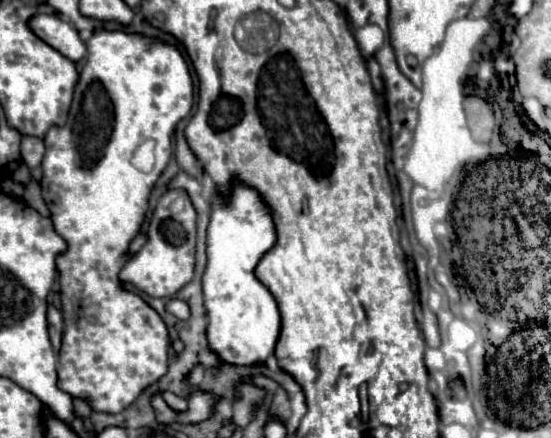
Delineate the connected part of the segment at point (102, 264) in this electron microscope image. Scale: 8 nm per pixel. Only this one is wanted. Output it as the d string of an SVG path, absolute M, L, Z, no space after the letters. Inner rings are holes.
M95 32L89 42L87 42L87 64L79 74L79 82L75 86L75 98L69 110L69 120L65 126L57 128L53 126L47 136L45 136L45 158L41 162L43 168L43 178L41 178L41 196L45 200L45 206L51 212L51 222L55 232L67 242L67 250L61 252L57 256L57 270L59 270L59 284L61 284L61 312L63 312L63 322L65 322L65 330L63 330L63 340L61 340L61 350L59 350L59 380L57 386L71 394L73 398L81 398L85 400L95 412L105 412L105 414L119 414L123 410L127 410L147 388L151 388L155 382L159 382L159 378L163 378L167 374L167 350L169 350L169 330L167 324L163 322L163 318L135 292L129 292L123 288L123 282L119 280L119 270L131 260L129 256L129 246L135 240L135 236L141 232L141 224L145 220L145 212L149 208L149 196L151 190L159 178L159 174L163 172L163 168L169 162L171 156L171 134L177 126L179 120L183 120L193 106L193 82L189 76L189 68L181 56L181 52L175 46L167 46L163 42L151 40L151 38L143 38L137 34L125 34L125 32ZM145 140L155 140L155 166L151 172L141 172L131 164L133 152L137 150L137 146Z

